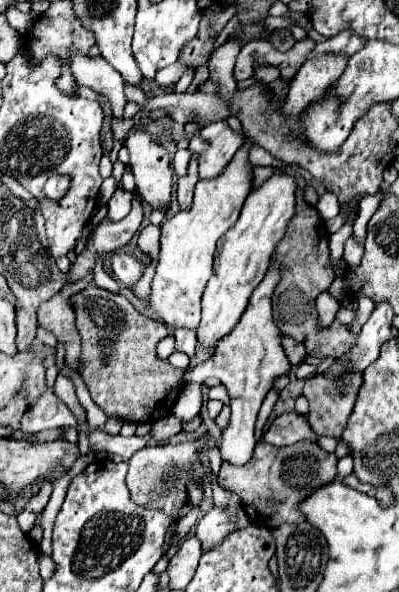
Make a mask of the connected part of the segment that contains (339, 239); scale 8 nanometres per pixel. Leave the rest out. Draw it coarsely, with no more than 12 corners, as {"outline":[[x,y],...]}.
{"outline":[[353,220],[331,234],[331,268],[337,268],[343,256],[343,244],[353,234]]}

